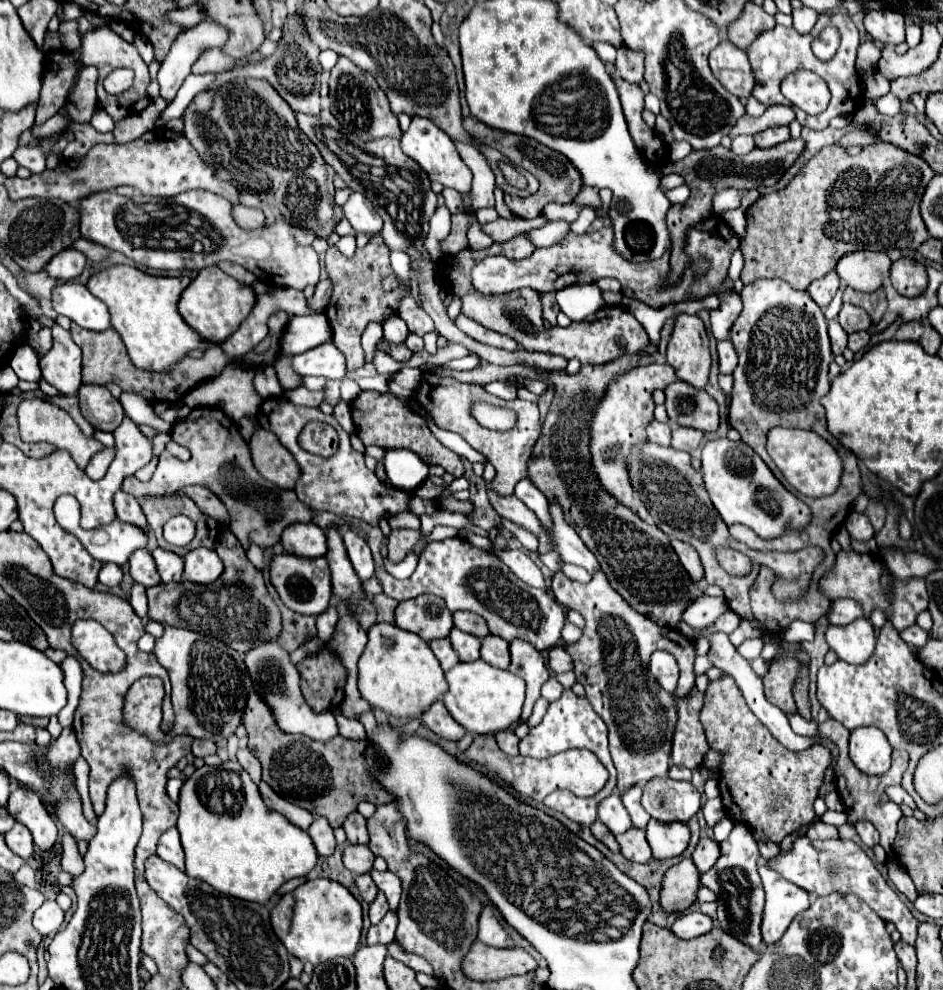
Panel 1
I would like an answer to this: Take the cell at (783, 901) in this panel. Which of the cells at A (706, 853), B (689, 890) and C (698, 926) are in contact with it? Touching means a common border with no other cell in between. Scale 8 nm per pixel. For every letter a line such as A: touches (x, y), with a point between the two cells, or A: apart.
A: apart
B: apart
C: apart

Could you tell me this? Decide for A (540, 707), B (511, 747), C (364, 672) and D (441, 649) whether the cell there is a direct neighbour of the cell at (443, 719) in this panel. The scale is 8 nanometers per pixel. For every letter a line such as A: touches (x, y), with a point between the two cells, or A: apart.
A: apart
B: apart
C: touches (429, 706)
D: apart

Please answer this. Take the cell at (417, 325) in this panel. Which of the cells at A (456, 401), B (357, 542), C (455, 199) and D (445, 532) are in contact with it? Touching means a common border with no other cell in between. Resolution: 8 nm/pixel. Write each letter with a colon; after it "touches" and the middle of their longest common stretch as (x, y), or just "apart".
A: apart
B: apart
C: apart
D: apart

